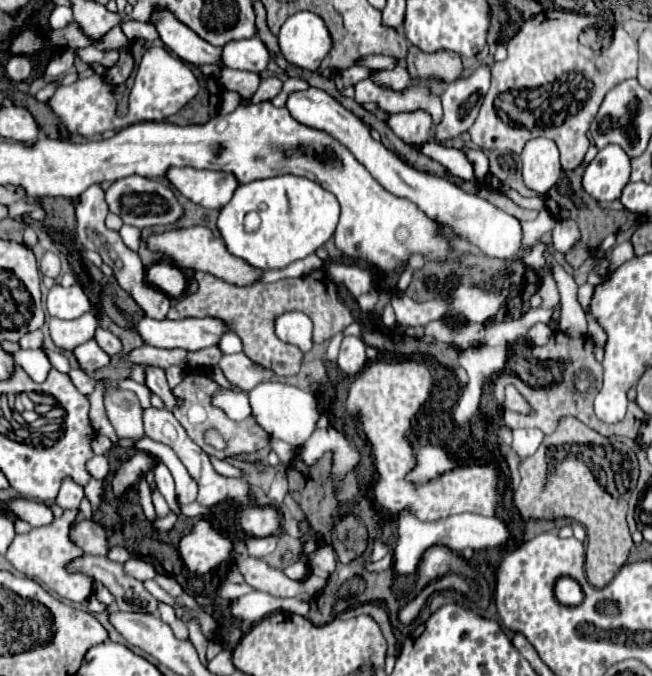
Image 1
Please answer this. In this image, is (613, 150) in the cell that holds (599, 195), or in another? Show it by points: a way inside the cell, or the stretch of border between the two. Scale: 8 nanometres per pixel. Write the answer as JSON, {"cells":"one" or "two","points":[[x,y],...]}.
{"cells":"one","points":[[597,193]]}

